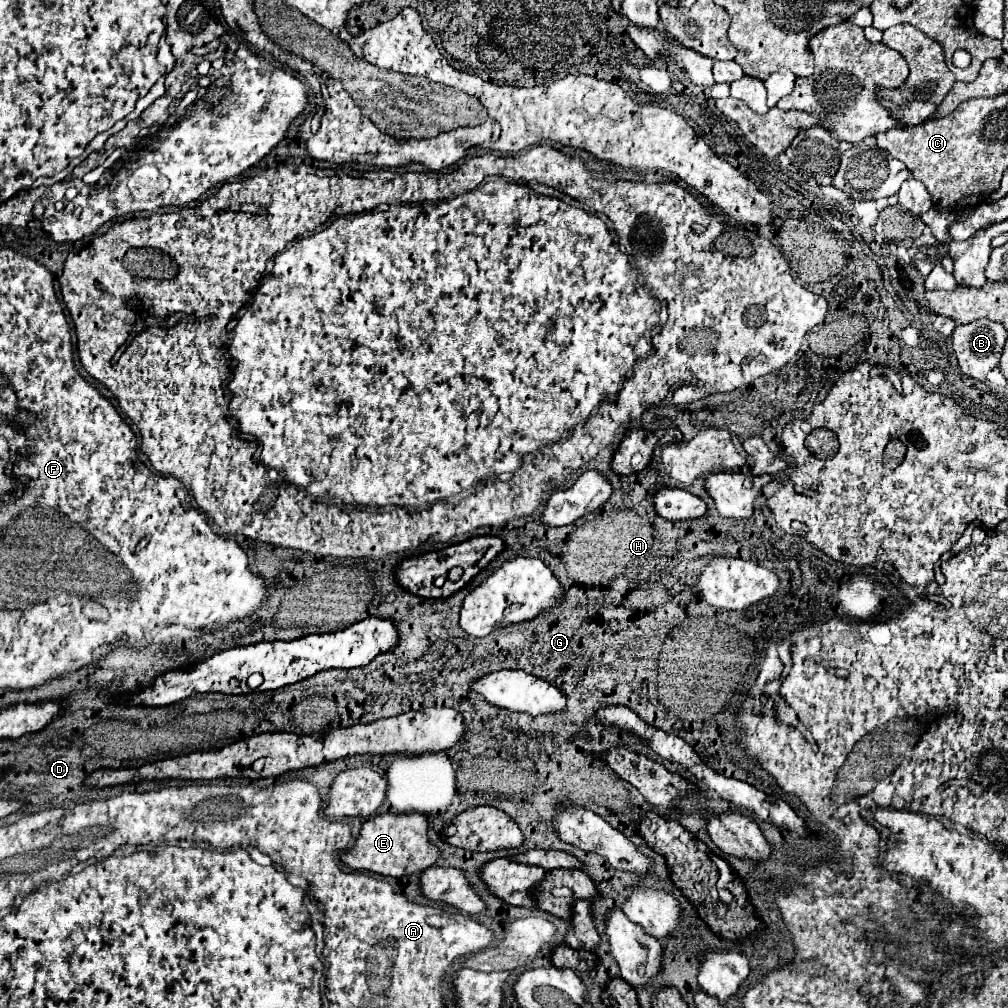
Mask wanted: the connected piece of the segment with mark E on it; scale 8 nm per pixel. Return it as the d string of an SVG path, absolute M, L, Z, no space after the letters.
M378 814L366 820L360 828L356 844L340 856L340 860L352 870L368 870L380 876L402 878L414 872L422 872L428 866L434 866L440 854L434 852L428 836L426 816L416 814Z

